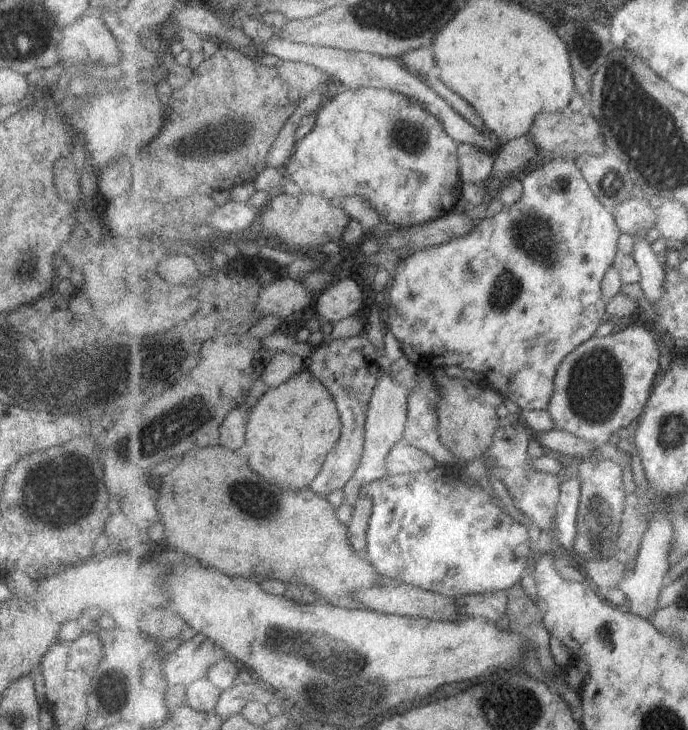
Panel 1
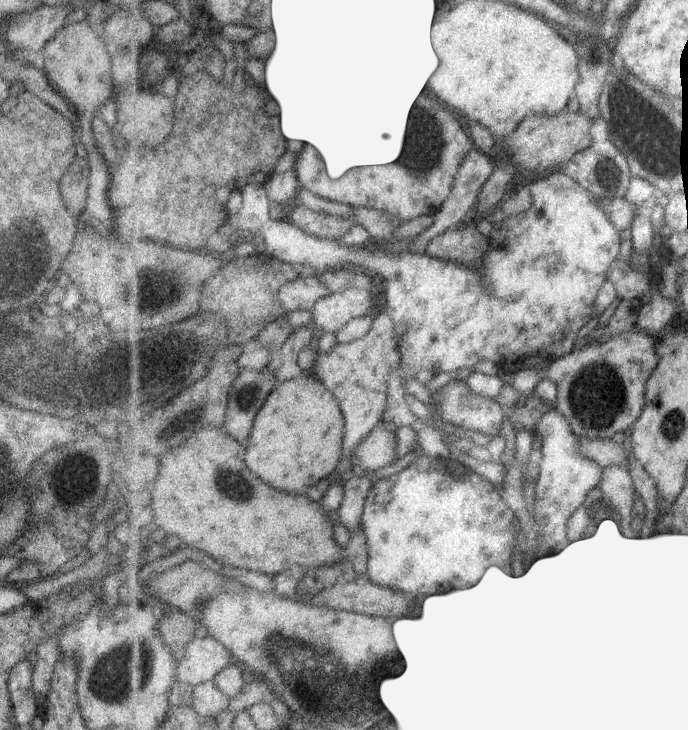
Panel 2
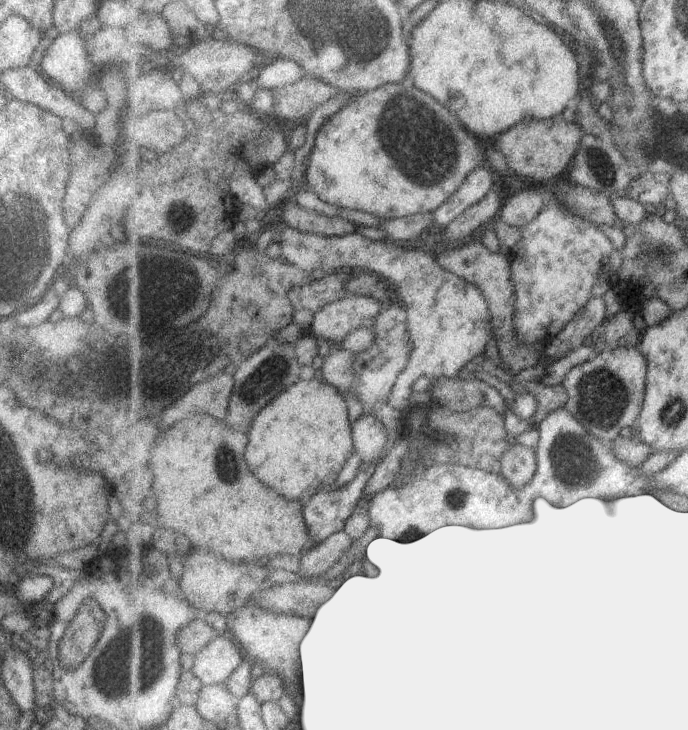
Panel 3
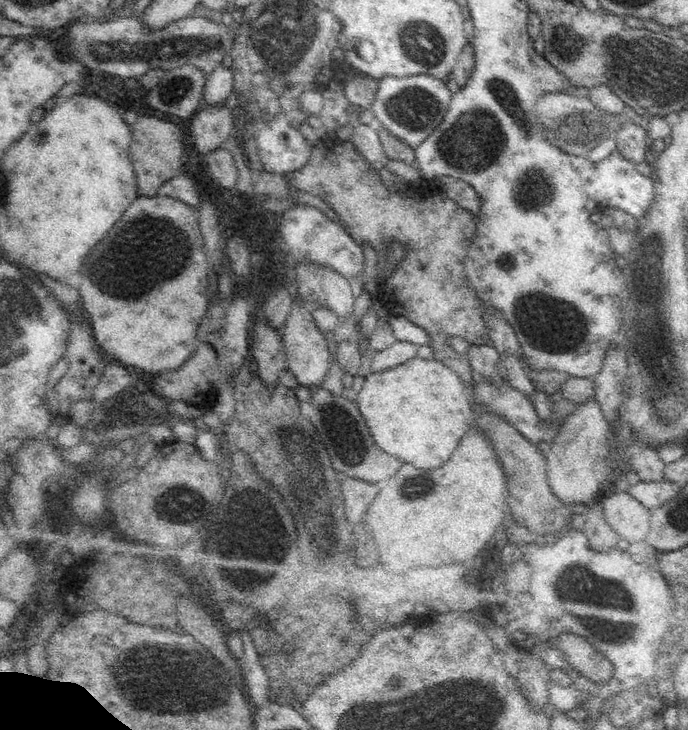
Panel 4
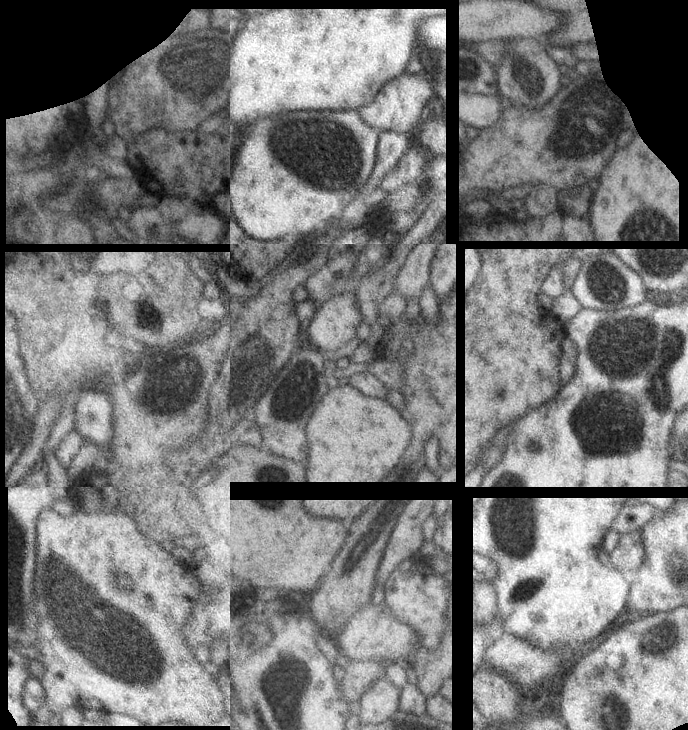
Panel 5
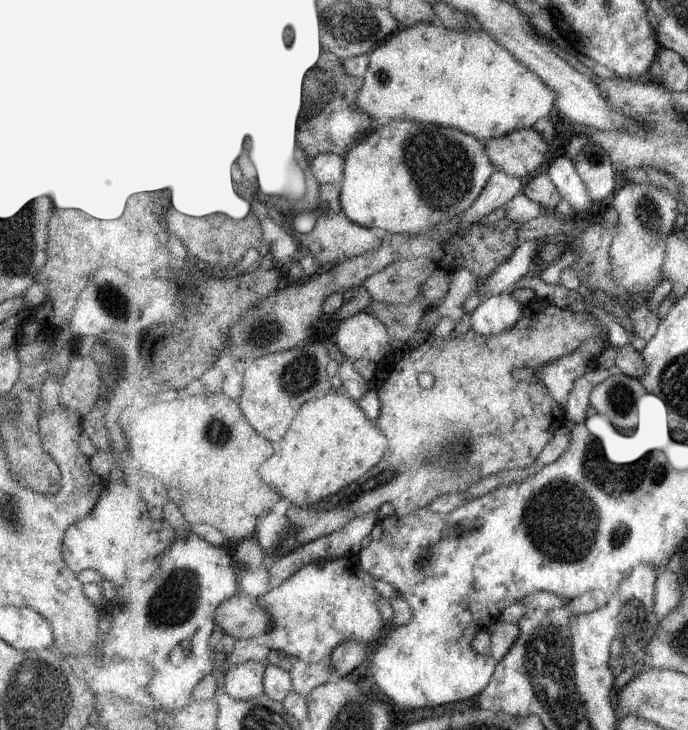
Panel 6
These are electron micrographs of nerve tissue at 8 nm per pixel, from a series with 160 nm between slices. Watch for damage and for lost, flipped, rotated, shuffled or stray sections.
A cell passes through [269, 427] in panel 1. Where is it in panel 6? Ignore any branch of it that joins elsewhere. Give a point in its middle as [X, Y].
[332, 444]

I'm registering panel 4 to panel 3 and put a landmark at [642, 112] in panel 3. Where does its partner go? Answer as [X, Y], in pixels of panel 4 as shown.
[133, 36]

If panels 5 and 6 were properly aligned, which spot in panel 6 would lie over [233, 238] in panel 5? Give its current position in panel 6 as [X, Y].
[315, 200]

